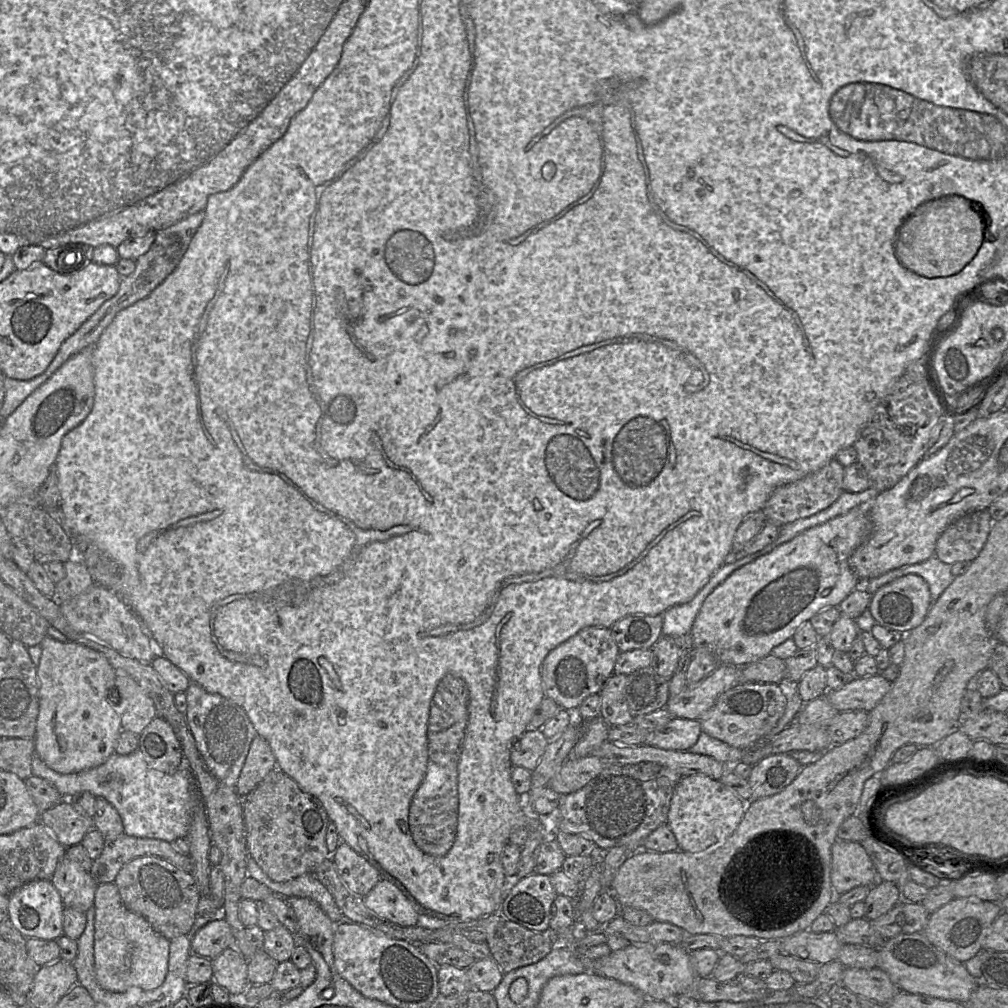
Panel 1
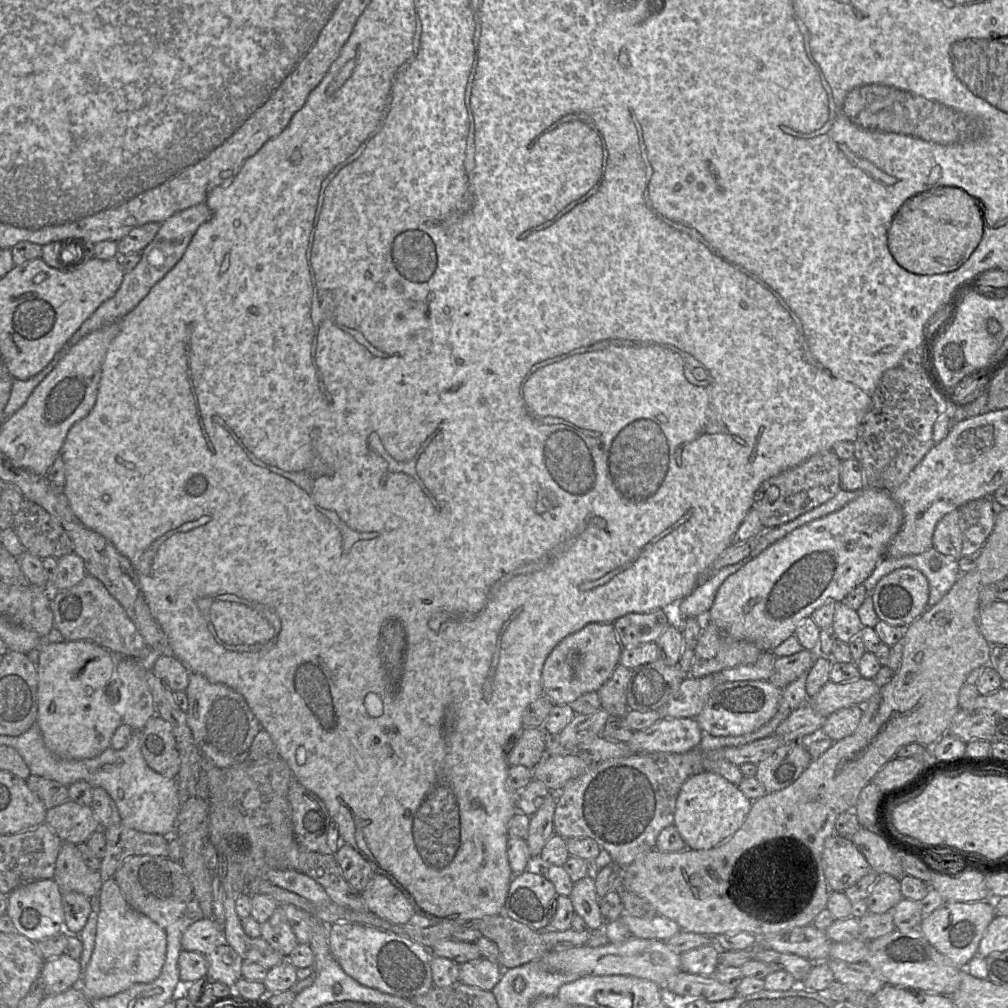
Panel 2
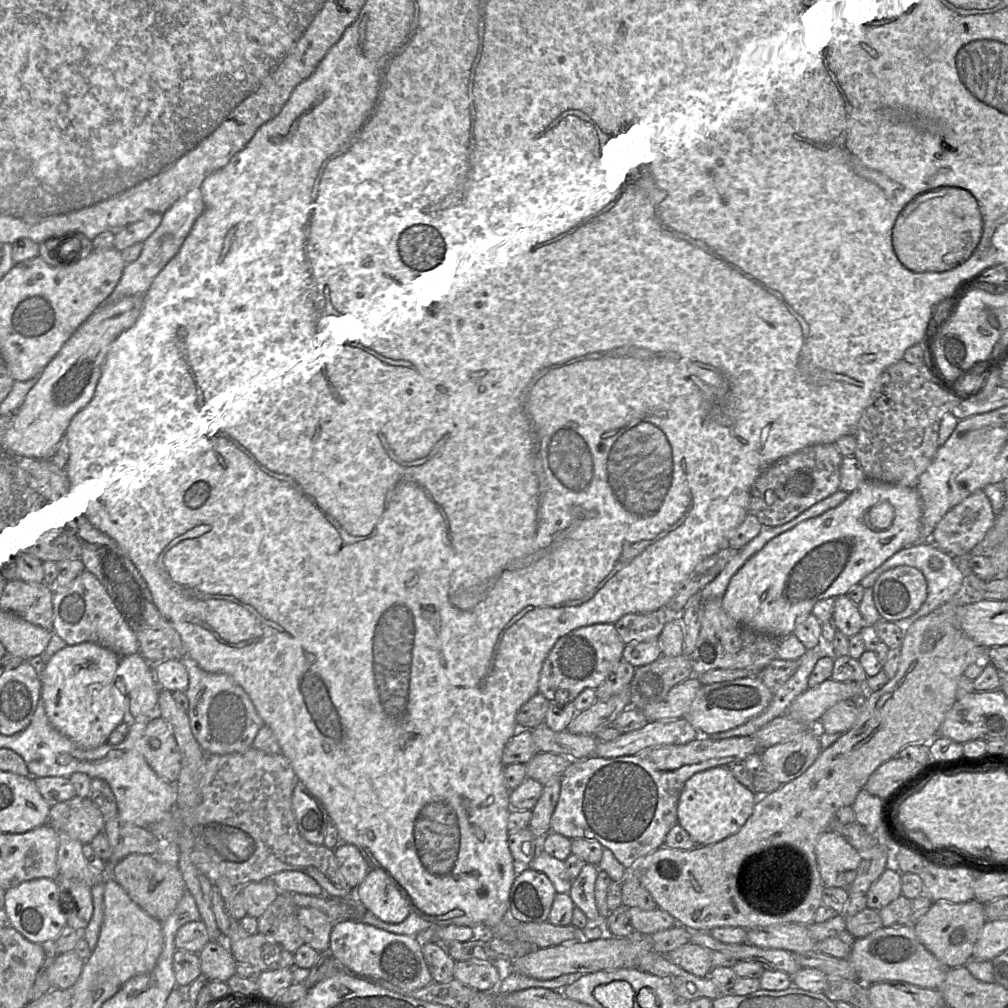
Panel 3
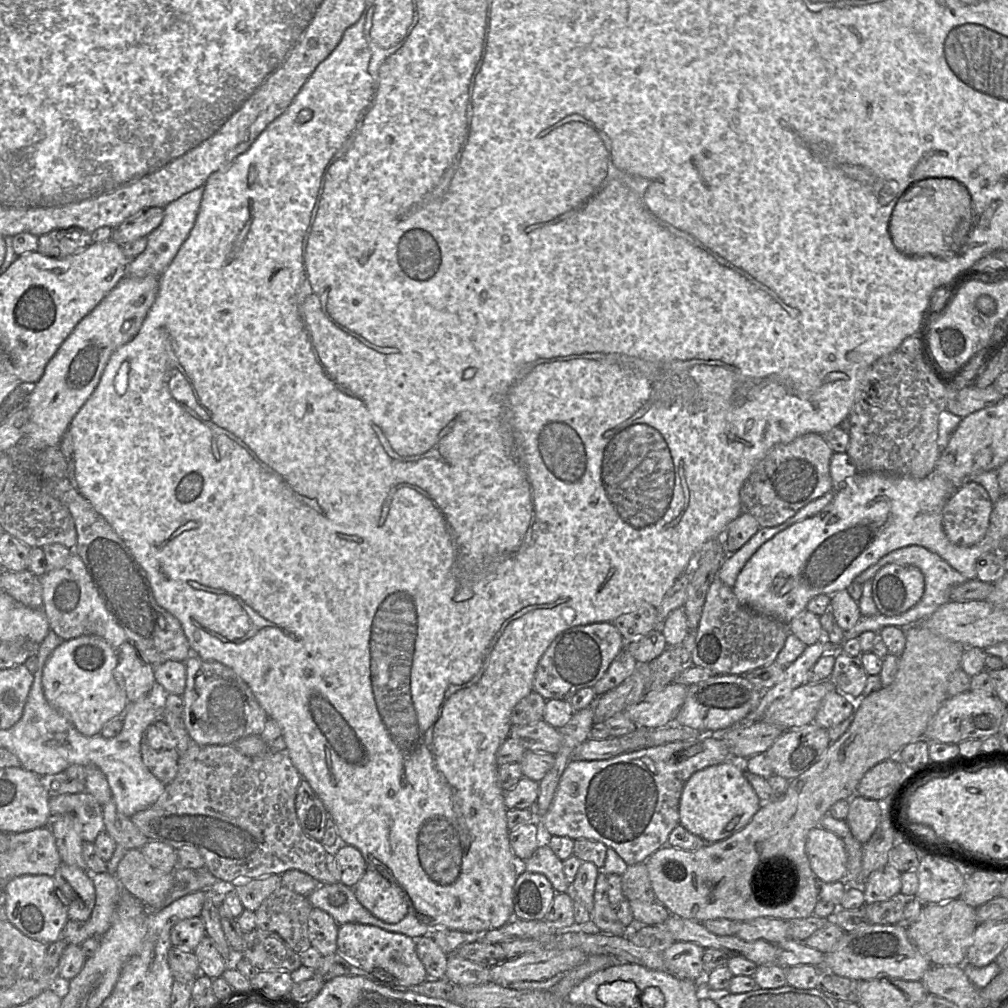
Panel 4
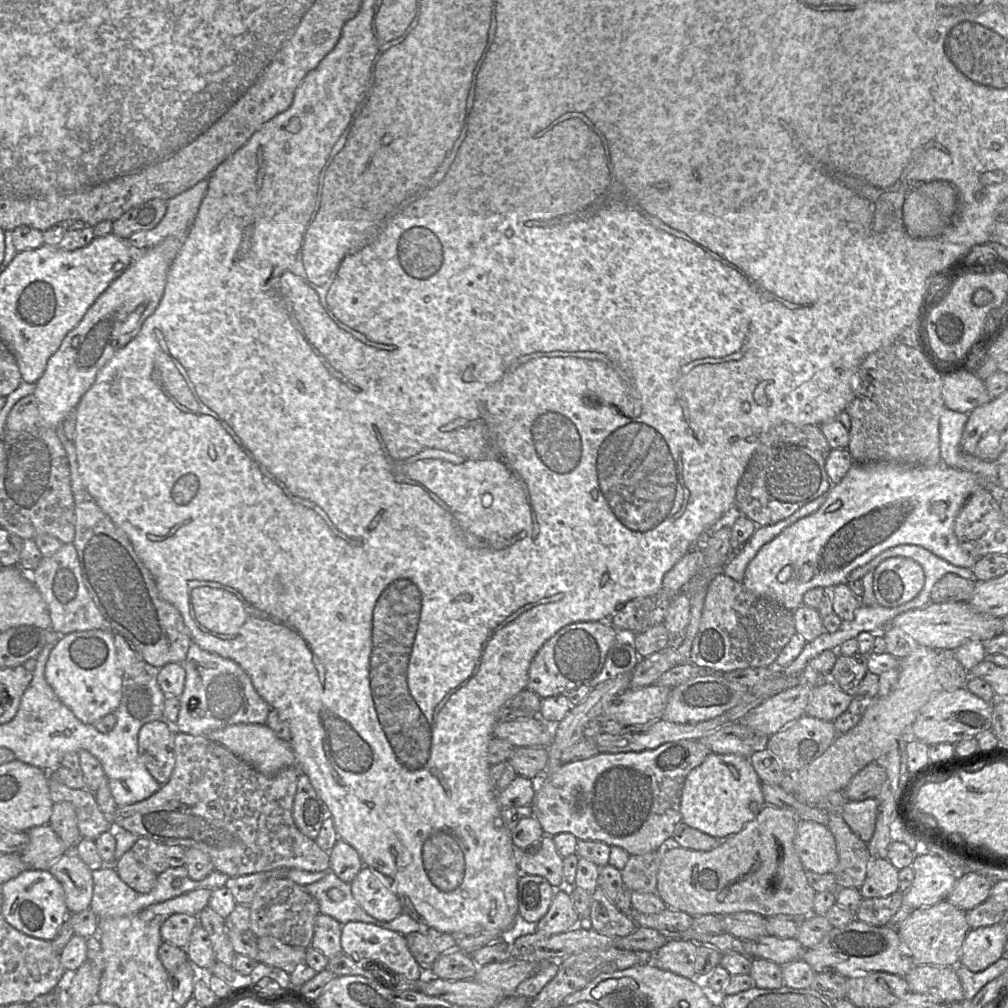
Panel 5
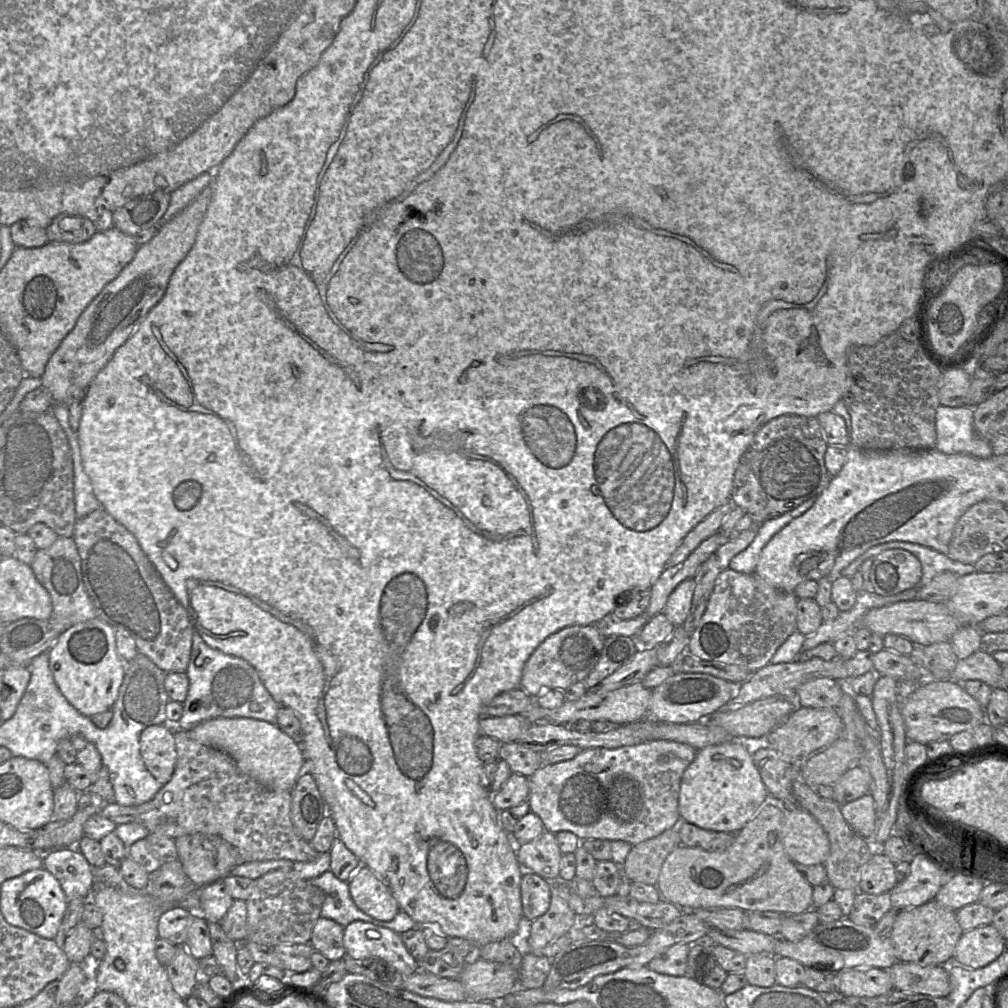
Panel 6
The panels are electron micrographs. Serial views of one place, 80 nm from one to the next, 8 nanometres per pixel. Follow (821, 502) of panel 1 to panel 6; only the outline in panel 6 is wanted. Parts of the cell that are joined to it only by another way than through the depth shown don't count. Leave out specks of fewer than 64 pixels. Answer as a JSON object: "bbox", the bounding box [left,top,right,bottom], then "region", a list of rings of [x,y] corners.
{"bbox":[730,414,831,523],"region":[[[787,414],[768,421],[756,432],[740,458],[731,491],[730,501],[733,506],[742,508],[754,521],[763,523],[793,510],[812,497],[817,497],[825,490],[831,479],[824,460],[827,446],[816,417]]]}

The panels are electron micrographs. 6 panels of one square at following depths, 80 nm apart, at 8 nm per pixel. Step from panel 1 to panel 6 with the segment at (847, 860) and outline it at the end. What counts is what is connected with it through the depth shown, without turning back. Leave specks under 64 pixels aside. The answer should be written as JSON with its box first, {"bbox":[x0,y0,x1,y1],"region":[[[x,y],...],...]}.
{"bbox":[780,807,830,866],"region":[[[801,807],[783,812],[780,839],[787,856],[794,863],[806,866],[823,864],[830,851],[823,827]]]}

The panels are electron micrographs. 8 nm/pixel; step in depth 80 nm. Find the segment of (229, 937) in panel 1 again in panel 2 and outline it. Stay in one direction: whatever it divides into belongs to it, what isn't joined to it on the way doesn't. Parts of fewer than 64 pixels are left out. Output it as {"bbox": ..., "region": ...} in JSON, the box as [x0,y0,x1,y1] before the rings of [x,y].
{"bbox":[182,918,223,955],"region":[[[203,918],[184,932],[182,949],[203,955],[211,953],[223,940],[223,927],[214,918]]]}

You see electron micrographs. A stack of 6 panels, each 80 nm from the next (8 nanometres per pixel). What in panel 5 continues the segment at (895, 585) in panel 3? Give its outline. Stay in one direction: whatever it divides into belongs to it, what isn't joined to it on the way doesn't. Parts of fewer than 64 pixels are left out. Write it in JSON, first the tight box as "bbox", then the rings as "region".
{"bbox":[873,557,923,608],"region":[[[891,557],[873,571],[873,593],[878,605],[893,608],[914,599],[923,589],[922,567],[905,557]]]}

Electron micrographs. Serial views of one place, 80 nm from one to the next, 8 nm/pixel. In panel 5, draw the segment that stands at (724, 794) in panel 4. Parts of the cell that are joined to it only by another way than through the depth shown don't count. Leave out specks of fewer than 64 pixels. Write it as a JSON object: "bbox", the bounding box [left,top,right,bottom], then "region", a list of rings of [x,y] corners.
{"bbox":[681,752,764,839],"region":[[[711,752],[687,775],[681,792],[681,821],[717,839],[740,832],[764,807],[761,781],[749,757]]]}

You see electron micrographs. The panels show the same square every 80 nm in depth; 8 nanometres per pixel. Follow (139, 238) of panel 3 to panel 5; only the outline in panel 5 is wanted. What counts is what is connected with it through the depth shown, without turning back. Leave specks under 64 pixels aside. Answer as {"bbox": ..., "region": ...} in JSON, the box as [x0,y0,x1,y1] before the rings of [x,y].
{"bbox":[111,199,167,239],"region":[[[162,199],[148,200],[113,220],[111,233],[128,239],[135,232],[151,230],[164,217],[166,208],[167,203]]]}

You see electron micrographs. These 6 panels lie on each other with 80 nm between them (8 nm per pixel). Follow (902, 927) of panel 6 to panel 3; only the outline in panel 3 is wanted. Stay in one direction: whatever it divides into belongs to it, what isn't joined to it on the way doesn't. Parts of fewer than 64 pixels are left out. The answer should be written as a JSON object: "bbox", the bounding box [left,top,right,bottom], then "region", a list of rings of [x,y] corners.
{"bbox":[913,899,986,968],"region":[[[975,899],[963,903],[936,901],[913,928],[918,940],[946,968],[955,968],[965,966],[973,958],[974,947],[986,922],[985,904]]]}

